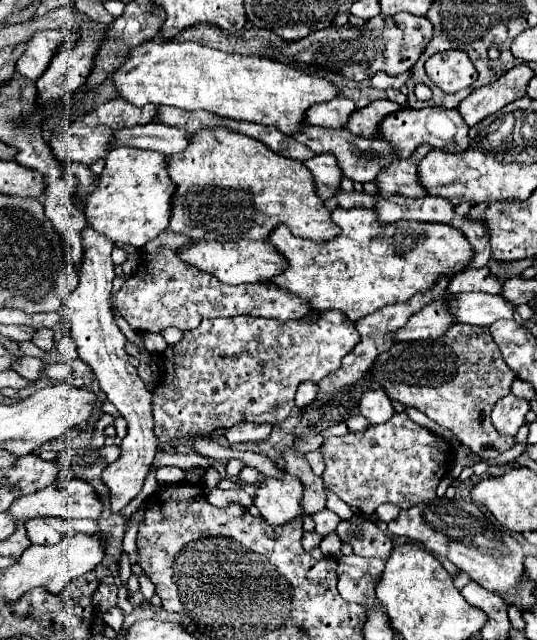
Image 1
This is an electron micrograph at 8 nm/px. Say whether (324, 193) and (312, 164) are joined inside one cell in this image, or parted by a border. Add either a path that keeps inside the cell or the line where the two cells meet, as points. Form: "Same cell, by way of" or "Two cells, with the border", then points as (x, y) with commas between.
Same cell, by way of (318, 180)

